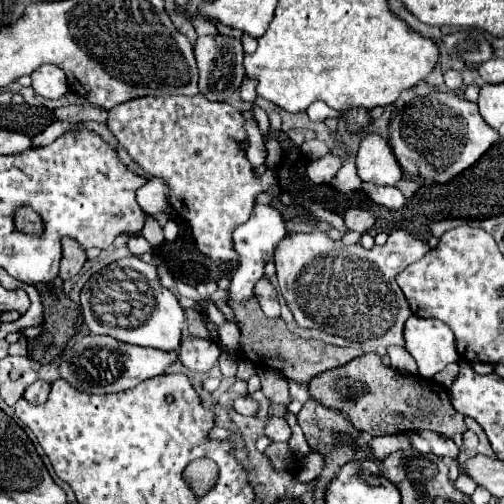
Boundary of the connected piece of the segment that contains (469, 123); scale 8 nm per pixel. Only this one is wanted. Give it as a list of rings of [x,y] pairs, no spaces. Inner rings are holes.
[[[430,91],[428,95],[416,95],[396,111],[390,123],[390,143],[404,173],[428,177],[436,183],[446,183],[474,165],[496,139],[498,133],[480,117],[478,105],[456,93]]]

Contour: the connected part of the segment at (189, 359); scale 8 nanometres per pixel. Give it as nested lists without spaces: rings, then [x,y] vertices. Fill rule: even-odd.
[[[186,335],[180,345],[180,361],[194,373],[208,373],[220,357],[220,347],[212,339]]]

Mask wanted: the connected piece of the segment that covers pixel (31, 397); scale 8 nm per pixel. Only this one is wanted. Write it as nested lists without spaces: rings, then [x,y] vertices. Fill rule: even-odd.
[[[36,381],[36,383],[32,383],[32,385],[24,391],[24,395],[22,395],[22,397],[24,397],[26,401],[34,403],[34,405],[40,405],[40,403],[44,403],[44,401],[46,401],[48,393],[50,393],[50,383]]]

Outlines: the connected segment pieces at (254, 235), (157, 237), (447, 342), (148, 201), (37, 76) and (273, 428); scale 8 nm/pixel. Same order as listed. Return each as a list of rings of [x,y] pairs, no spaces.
[[[254,205],[254,211],[250,219],[242,225],[238,225],[232,234],[234,247],[238,251],[238,257],[242,257],[242,265],[234,273],[230,281],[230,299],[234,301],[246,301],[254,295],[254,283],[264,277],[264,265],[268,259],[272,259],[276,245],[286,237],[286,219],[272,207],[272,205]]]
[[[148,217],[146,225],[144,225],[144,231],[142,235],[152,243],[152,245],[160,245],[164,241],[164,233],[162,233],[162,227],[158,225],[158,221],[154,217]]]
[[[412,315],[404,329],[406,351],[416,359],[418,375],[434,377],[448,363],[458,361],[454,349],[454,333],[438,319],[422,319]]]
[[[152,177],[142,189],[138,189],[138,193],[136,193],[138,205],[140,205],[148,215],[154,215],[154,213],[172,209],[166,191],[168,191],[166,181],[162,181],[160,177]]]
[[[42,65],[30,77],[32,77],[32,89],[48,99],[58,99],[68,91],[66,75],[56,65]]]
[[[272,415],[270,421],[264,427],[264,435],[270,441],[288,441],[292,437],[292,429],[290,429],[290,425],[288,425],[288,421],[284,417]]]

